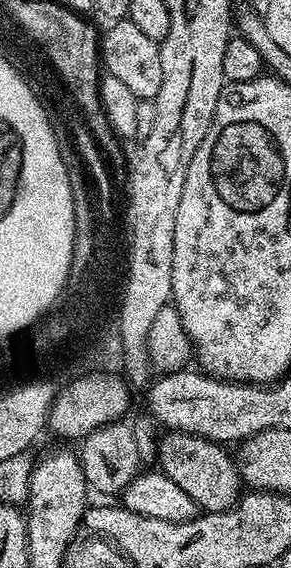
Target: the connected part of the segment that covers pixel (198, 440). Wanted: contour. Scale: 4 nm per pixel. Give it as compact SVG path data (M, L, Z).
M163 432L158 445L157 468L184 487L185 493L197 503L199 510L207 513L224 512L238 504L244 493L244 482L238 476L235 458L225 453L223 446L196 433Z

